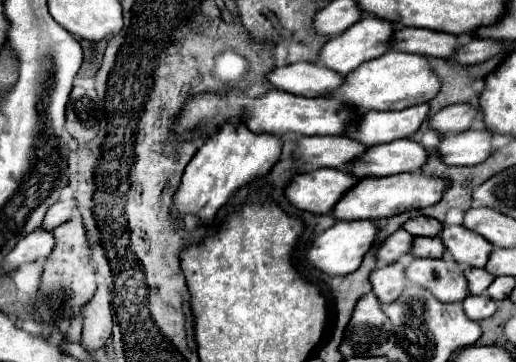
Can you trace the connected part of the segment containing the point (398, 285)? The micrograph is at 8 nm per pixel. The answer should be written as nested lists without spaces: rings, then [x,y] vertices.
[[[396,261],[396,263],[384,265],[380,269],[374,269],[370,273],[372,291],[380,299],[380,303],[392,303],[402,295],[404,287],[406,287],[404,271],[406,271],[404,263]]]

